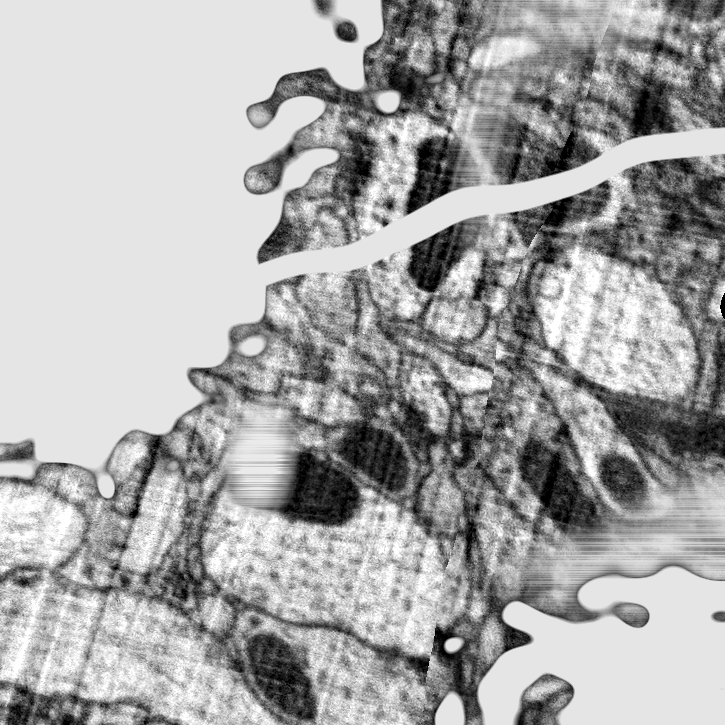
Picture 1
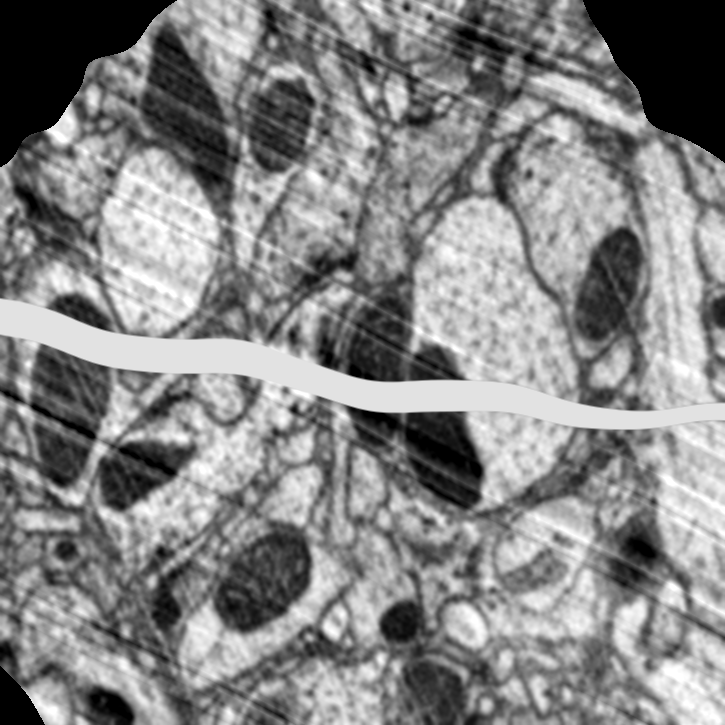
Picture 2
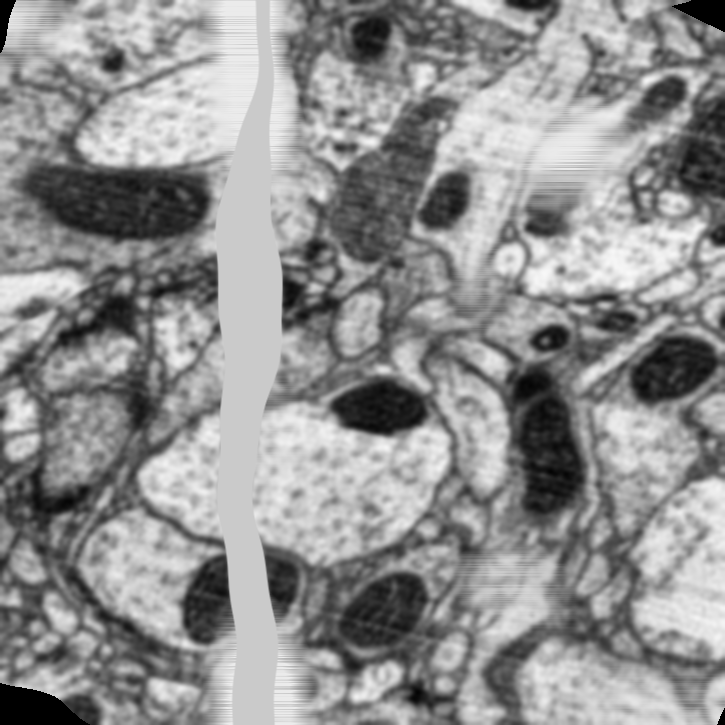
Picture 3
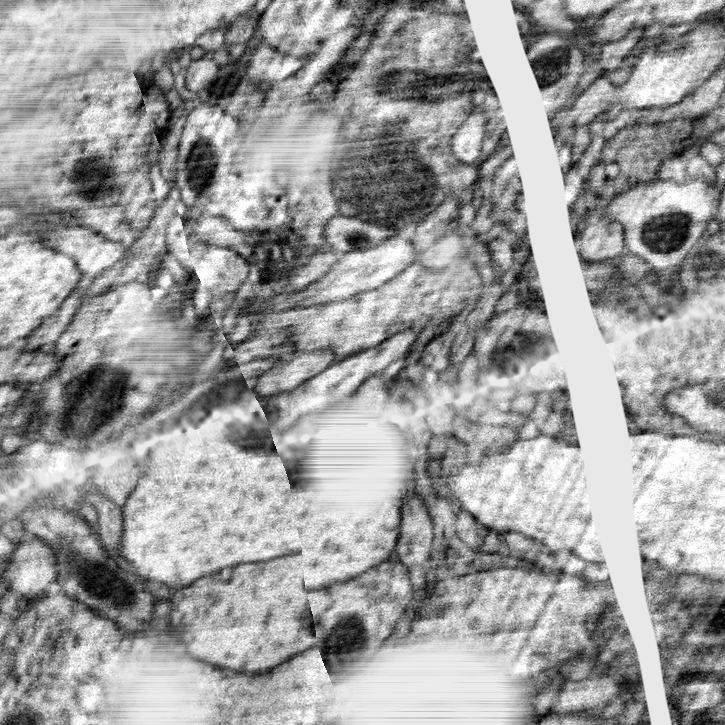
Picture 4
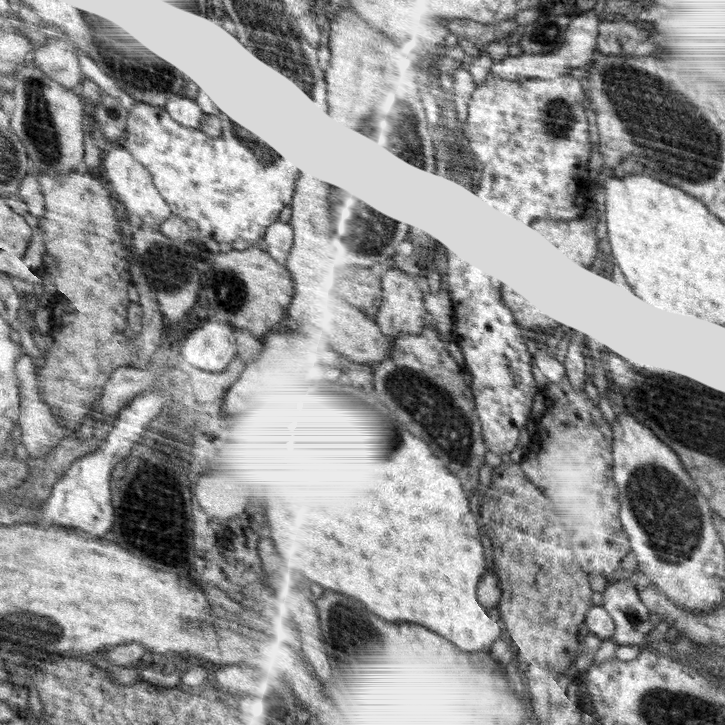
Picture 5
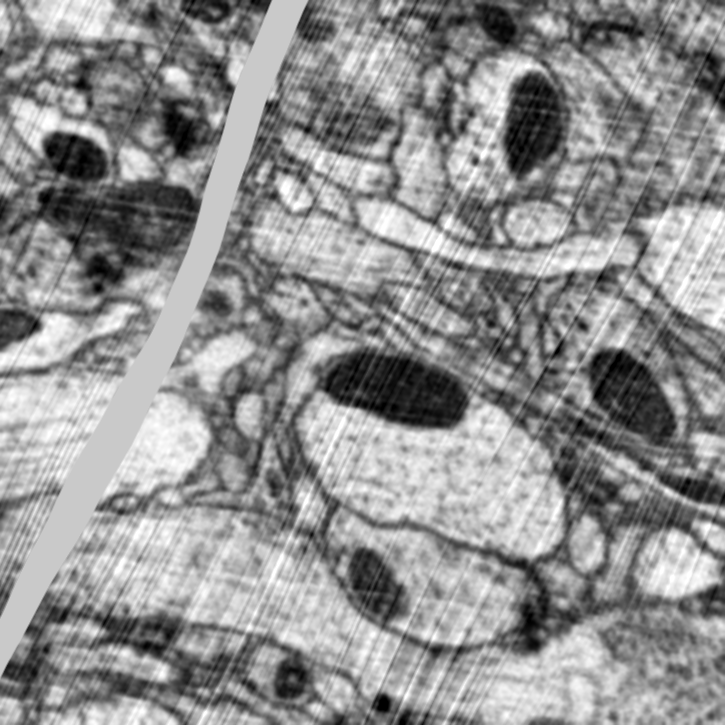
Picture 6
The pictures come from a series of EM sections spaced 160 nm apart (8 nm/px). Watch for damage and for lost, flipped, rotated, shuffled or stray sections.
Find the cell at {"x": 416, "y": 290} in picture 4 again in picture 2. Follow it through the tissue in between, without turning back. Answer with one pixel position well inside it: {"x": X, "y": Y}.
{"x": 383, "y": 604}

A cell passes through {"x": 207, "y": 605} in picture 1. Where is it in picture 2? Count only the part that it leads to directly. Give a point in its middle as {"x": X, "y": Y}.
{"x": 610, "y": 369}

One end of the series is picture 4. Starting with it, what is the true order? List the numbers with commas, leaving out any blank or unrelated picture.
4, 6, 1, 2, 5, 3

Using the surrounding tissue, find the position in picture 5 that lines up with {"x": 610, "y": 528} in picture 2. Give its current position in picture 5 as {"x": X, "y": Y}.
{"x": 193, "y": 529}

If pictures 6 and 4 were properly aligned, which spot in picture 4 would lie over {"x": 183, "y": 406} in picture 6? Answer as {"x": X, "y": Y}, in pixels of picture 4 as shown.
{"x": 540, "y": 471}

